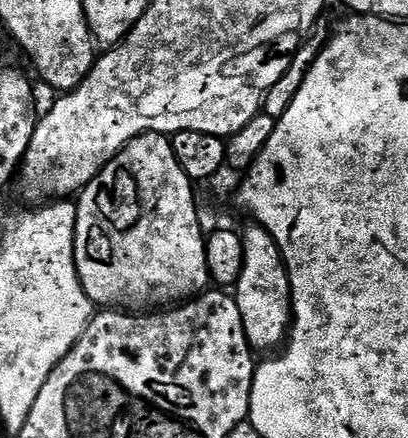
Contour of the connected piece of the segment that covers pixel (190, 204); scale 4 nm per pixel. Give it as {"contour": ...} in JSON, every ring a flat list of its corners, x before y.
{"contour":[[139,134,128,146,116,156,93,181,81,191,77,198,77,228,75,229,75,267,81,280,85,296,99,308,118,308,124,312,147,312,152,308,167,308,172,304,182,303,192,296,198,296,208,289,211,273,205,260,207,240,199,223,199,207,196,187,189,176,177,164,171,138,166,134]]}

